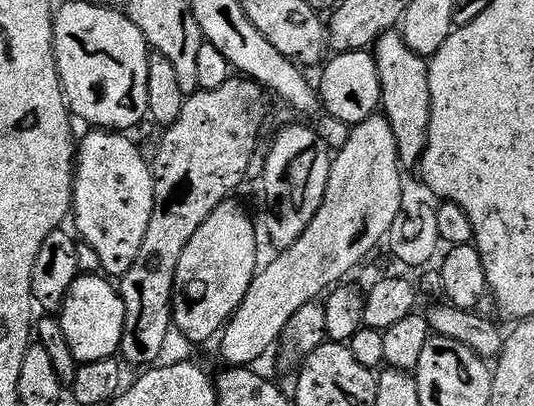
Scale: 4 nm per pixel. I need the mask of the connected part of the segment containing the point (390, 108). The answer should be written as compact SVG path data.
M400 31L385 32L372 49L381 83L381 108L397 139L397 153L402 169L416 169L427 146L431 122L431 86L429 85L429 60L415 54L401 37Z

